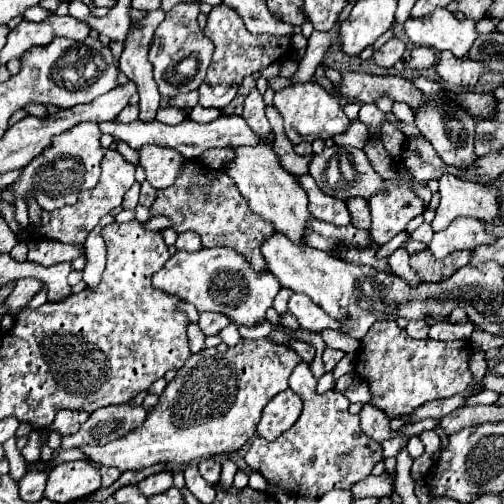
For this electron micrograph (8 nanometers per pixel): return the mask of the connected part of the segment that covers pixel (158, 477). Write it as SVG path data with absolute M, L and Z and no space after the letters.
M163 470L159 474L153 474L153 476L145 478L145 480L141 480L137 486L145 496L153 496L153 494L165 492L165 490L169 490L173 486L173 474L169 470Z

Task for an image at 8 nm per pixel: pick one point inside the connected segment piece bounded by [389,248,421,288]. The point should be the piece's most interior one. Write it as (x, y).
(399, 260)

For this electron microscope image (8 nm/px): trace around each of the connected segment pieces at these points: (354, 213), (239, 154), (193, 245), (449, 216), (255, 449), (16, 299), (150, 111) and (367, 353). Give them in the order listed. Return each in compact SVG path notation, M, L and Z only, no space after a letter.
M349 198L347 206L349 206L349 212L351 212L351 224L355 228L367 230L369 228L369 206L367 206L367 200L365 198Z
M261 142L257 146L239 146L233 148L233 160L223 164L225 172L235 180L239 192L249 200L249 208L269 220L275 226L275 232L289 236L289 240L303 244L305 222L311 218L307 210L307 194L297 184L297 180L281 168L281 160L273 148L273 144Z
M181 232L177 242L175 242L177 250L199 250L201 248L201 240L197 236L197 232Z
M457 176L439 178L441 202L435 210L433 230L443 230L449 222L459 216L475 218L487 224L497 224L501 218L501 200L497 188L473 184L467 180L457 180Z
M299 362L289 378L289 388L303 400L301 416L273 442L257 436L245 454L247 466L261 472L267 482L281 484L295 496L311 498L319 498L333 488L351 488L367 478L373 466L383 460L381 446L361 432L359 416L349 414L349 400L335 390L319 396L315 394L315 386L317 378L311 374L309 364Z
M21 278L21 280L17 280L15 290L5 300L7 306L9 306L9 310L13 312L17 308L23 308L41 288L43 288L43 282L41 280L35 280L35 278Z
M157 8L157 10L145 12L145 16L139 22L131 22L125 44L123 44L123 54L119 58L121 72L127 78L131 78L131 82L137 84L137 94L141 98L139 120L155 120L155 112L161 100L147 54L149 54L153 32L163 18L165 18L165 12Z
M381 320L361 338L361 352L355 358L355 374L367 382L371 390L371 406L383 410L389 418L409 416L415 408L437 398L455 396L469 386L471 376L467 358L471 348L465 344L467 342L463 340L413 340L397 326L397 322Z

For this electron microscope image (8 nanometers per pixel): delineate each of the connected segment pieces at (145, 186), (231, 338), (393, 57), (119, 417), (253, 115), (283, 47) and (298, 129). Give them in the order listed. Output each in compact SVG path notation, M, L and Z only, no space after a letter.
M145 180L145 182L141 184L141 198L139 198L139 204L143 204L143 206L149 208L149 204L153 204L155 198L157 198L157 190Z
M229 324L227 328L223 328L219 336L223 338L223 342L225 342L227 346L235 346L235 344L241 340L241 334L239 334L239 330L237 330L235 324Z
M391 38L379 50L373 52L373 60L381 68L393 68L393 64L401 60L403 50L405 50L405 44L399 38Z
M119 404L119 406L105 406L93 412L87 422L79 428L73 436L63 436L61 448L79 448L83 444L89 446L101 446L111 440L117 440L133 428L139 428L139 424L145 422L147 410L145 406L135 404Z
M257 88L251 90L251 94L245 98L245 110L243 110L243 118L247 120L249 128L257 134L257 136L269 136L271 128L269 122L265 118L265 104L263 104L263 96L259 94Z
M223 4L213 6L213 10L207 16L207 26L203 28L203 34L215 44L211 66L207 70L203 84L199 86L199 104L209 108L221 110L237 96L237 90L245 76L261 72L269 64L277 62L281 56L291 54L289 36L253 36L247 32L243 20L231 8L225 8Z
M315 82L295 84L295 86L289 86L285 90L275 92L273 104L275 104L277 112L283 116L285 130L287 130L293 144L313 142L315 138L321 138L321 140L333 138L337 134L343 134L349 126L349 118L345 116L345 112L341 108L341 104L337 102L337 98L331 96L327 90L323 90Z

